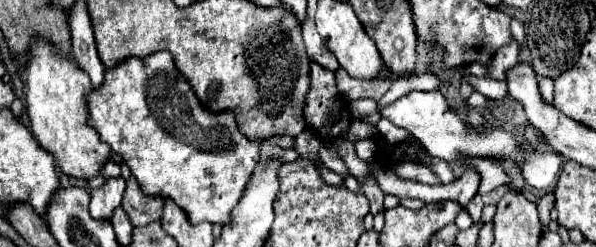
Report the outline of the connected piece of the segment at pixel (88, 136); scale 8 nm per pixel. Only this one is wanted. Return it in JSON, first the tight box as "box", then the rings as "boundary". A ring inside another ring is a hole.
{"box":[24,42,112,180],"boundary":[[[36,42],[30,50],[30,58],[24,68],[24,78],[26,78],[26,86],[28,86],[28,92],[26,92],[28,116],[30,116],[30,124],[32,124],[32,134],[38,140],[38,144],[44,150],[50,150],[50,154],[54,156],[54,160],[58,162],[60,170],[66,176],[82,178],[82,180],[100,176],[104,164],[110,160],[112,150],[110,150],[110,146],[100,142],[98,132],[92,126],[88,126],[88,100],[86,98],[92,88],[88,74],[84,70],[80,70],[76,62],[64,60],[54,48],[50,50],[50,42]]]}

